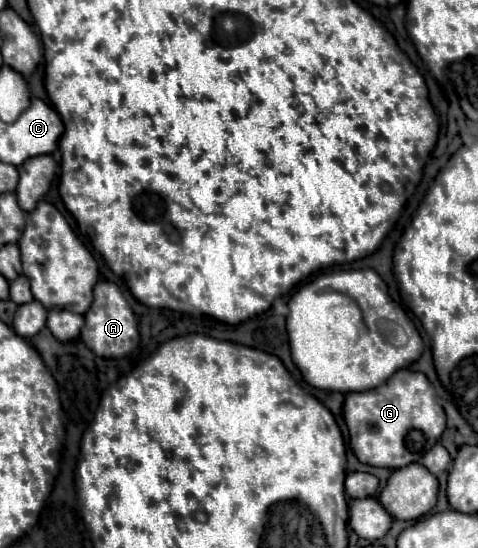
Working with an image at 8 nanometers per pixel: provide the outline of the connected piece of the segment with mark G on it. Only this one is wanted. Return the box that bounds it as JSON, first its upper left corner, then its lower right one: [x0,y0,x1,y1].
[345,369,445,469]

